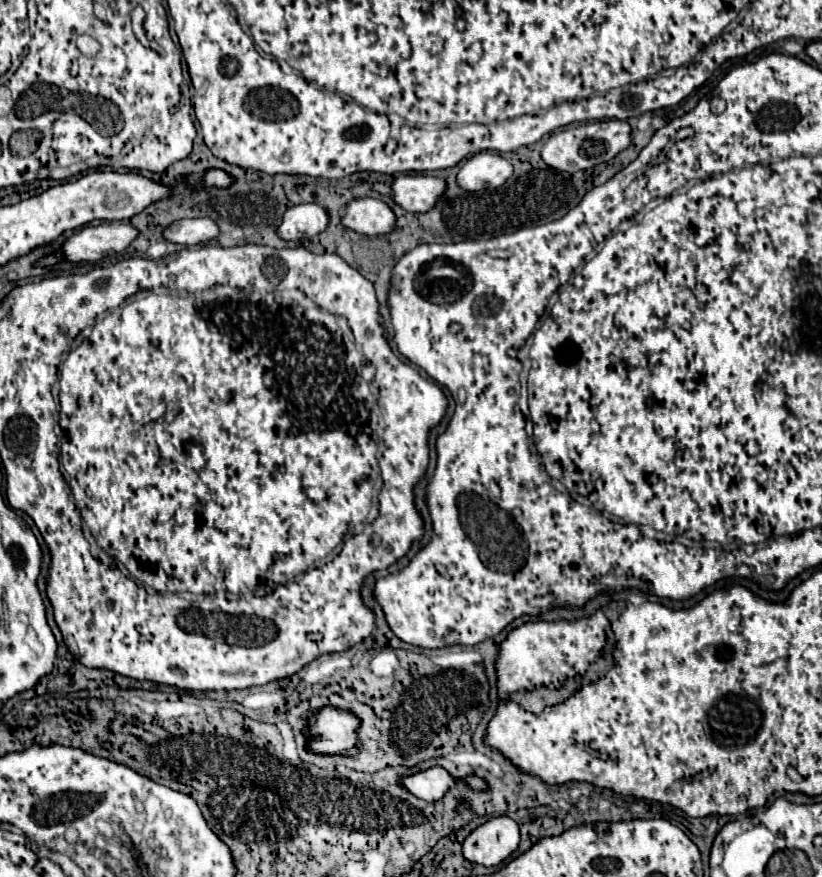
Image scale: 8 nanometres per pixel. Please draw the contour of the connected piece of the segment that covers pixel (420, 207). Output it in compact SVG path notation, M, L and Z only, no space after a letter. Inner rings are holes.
M400 174L392 182L392 200L406 212L428 212L446 190L444 180L424 174Z

